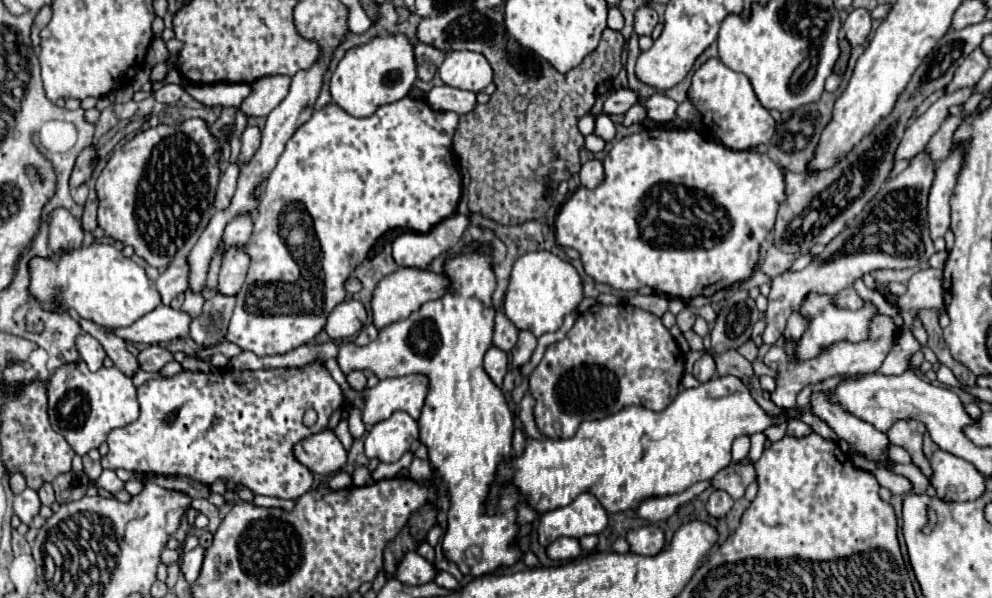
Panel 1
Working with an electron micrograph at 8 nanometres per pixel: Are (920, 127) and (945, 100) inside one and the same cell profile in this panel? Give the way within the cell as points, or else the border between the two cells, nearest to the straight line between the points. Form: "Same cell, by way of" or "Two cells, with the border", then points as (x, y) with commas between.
Same cell, by way of (932, 117)

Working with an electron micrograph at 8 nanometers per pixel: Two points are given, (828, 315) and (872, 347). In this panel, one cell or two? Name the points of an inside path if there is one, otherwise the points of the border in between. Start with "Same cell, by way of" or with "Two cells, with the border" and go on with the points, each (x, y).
Two cells, with the border (817, 356), (826, 347), (832, 346), (834, 343), (843, 342), (843, 340), (859, 343), (867, 339), (869, 322), (878, 312)

